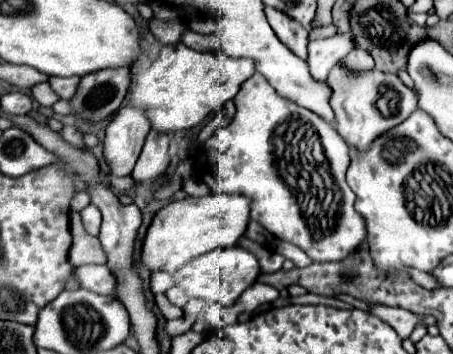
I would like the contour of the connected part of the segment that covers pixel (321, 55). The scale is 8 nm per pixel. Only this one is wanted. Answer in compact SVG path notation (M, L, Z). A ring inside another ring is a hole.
M351 32L335 34L329 38L317 38L309 42L309 70L315 80L325 82L333 64L343 60L351 50L355 50L355 40Z

